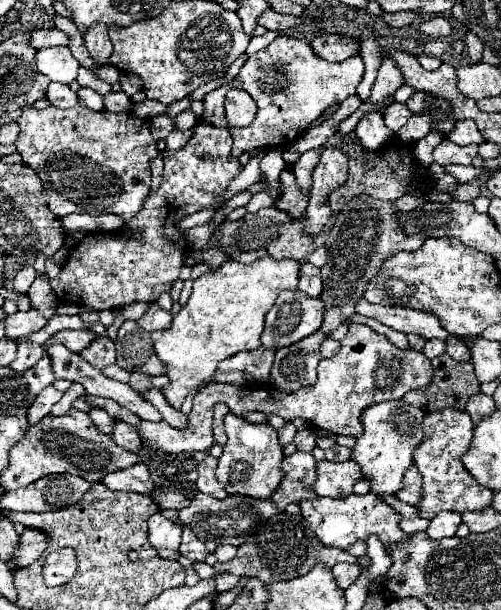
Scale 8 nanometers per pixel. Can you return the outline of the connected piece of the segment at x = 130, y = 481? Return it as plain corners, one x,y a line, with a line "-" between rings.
137,462
127,470
111,472
101,482
109,490
125,490
125,492
137,492
137,494
151,494
151,490
155,488
145,462

